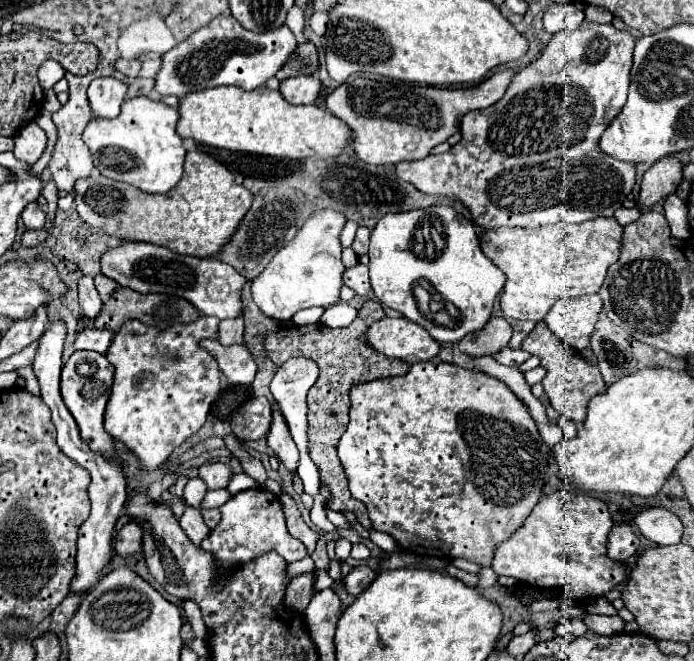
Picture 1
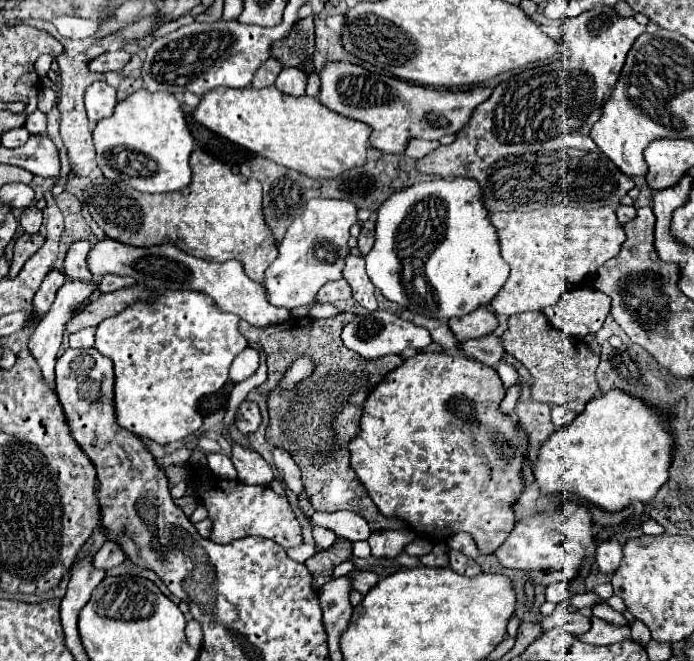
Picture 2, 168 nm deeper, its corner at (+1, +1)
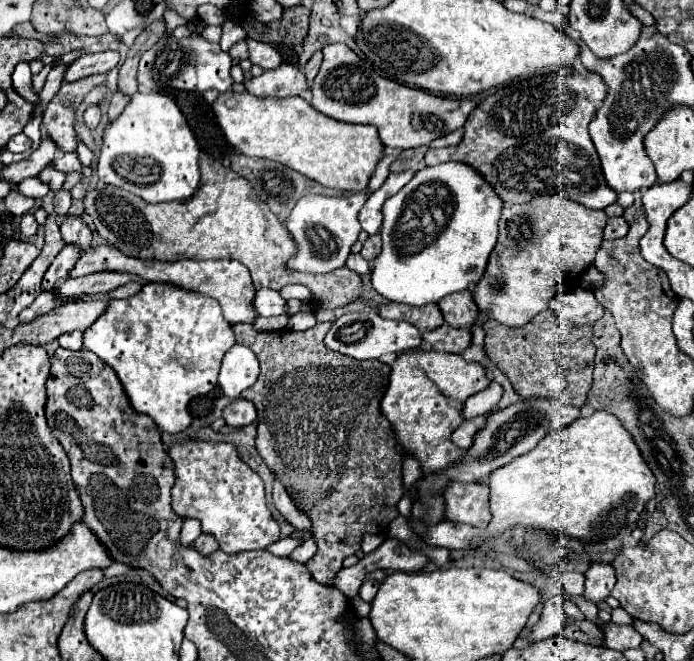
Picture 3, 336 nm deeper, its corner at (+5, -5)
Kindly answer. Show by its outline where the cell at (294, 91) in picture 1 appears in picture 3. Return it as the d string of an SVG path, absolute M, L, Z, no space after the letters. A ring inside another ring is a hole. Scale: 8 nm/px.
M281 63L277 69L263 71L259 77L247 75L243 85L255 97L293 97L309 87L301 69L291 63Z

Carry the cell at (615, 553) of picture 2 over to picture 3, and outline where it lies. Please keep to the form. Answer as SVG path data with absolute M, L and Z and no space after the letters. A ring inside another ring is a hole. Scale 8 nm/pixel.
M593 563L585 573L583 597L591 603L605 601L615 587L615 571L609 563Z

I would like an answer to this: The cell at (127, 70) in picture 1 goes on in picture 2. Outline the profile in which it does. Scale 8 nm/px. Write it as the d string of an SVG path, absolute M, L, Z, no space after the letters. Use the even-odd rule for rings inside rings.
M127 51L103 53L89 63L89 69L99 71L99 73L107 73L107 71L117 71L119 73L129 61L131 61L131 53L127 53Z

